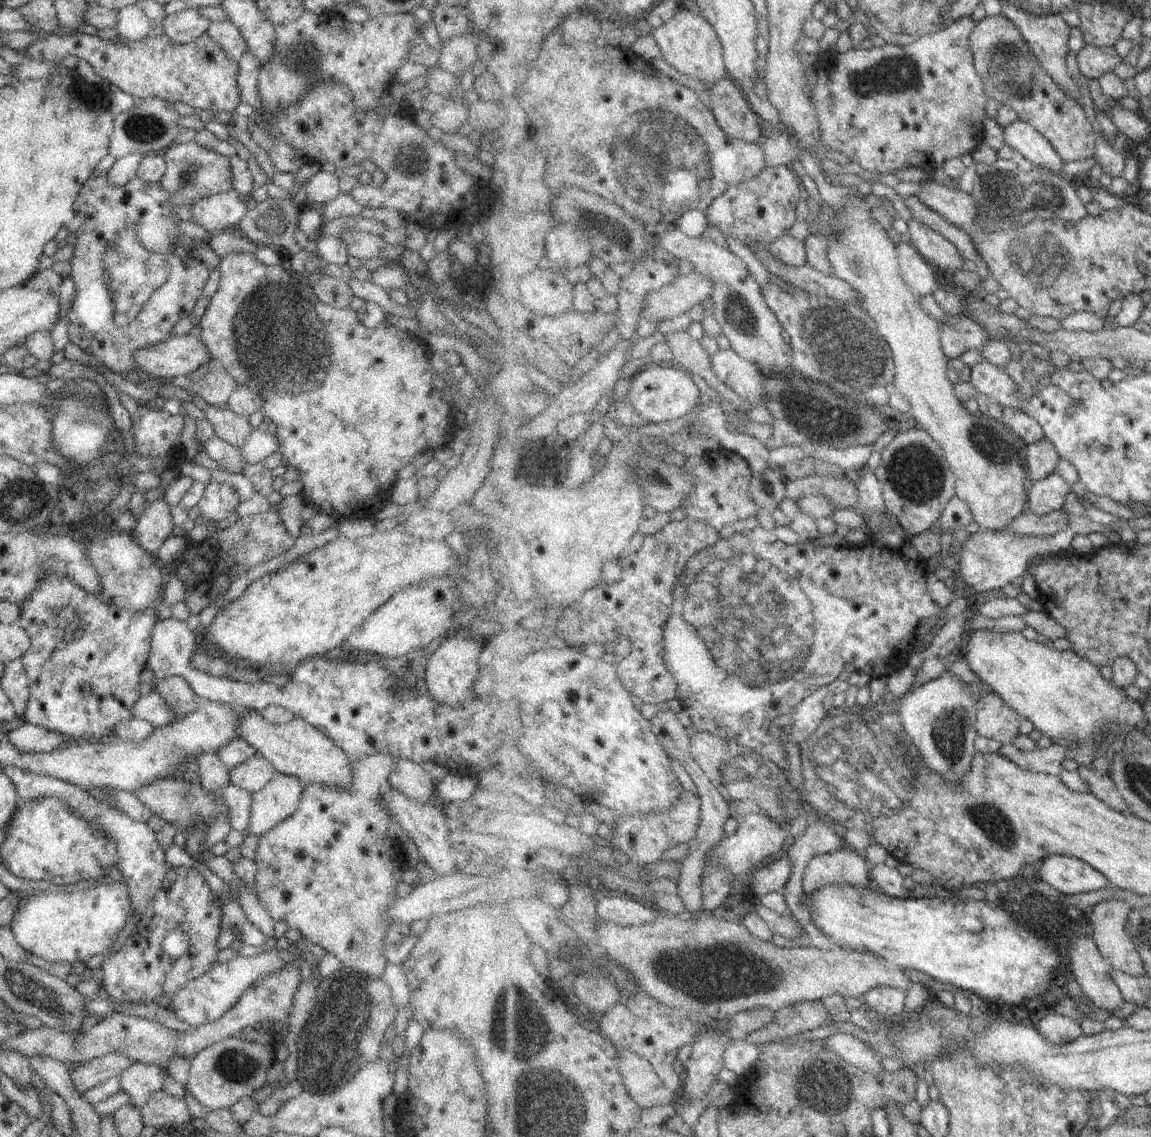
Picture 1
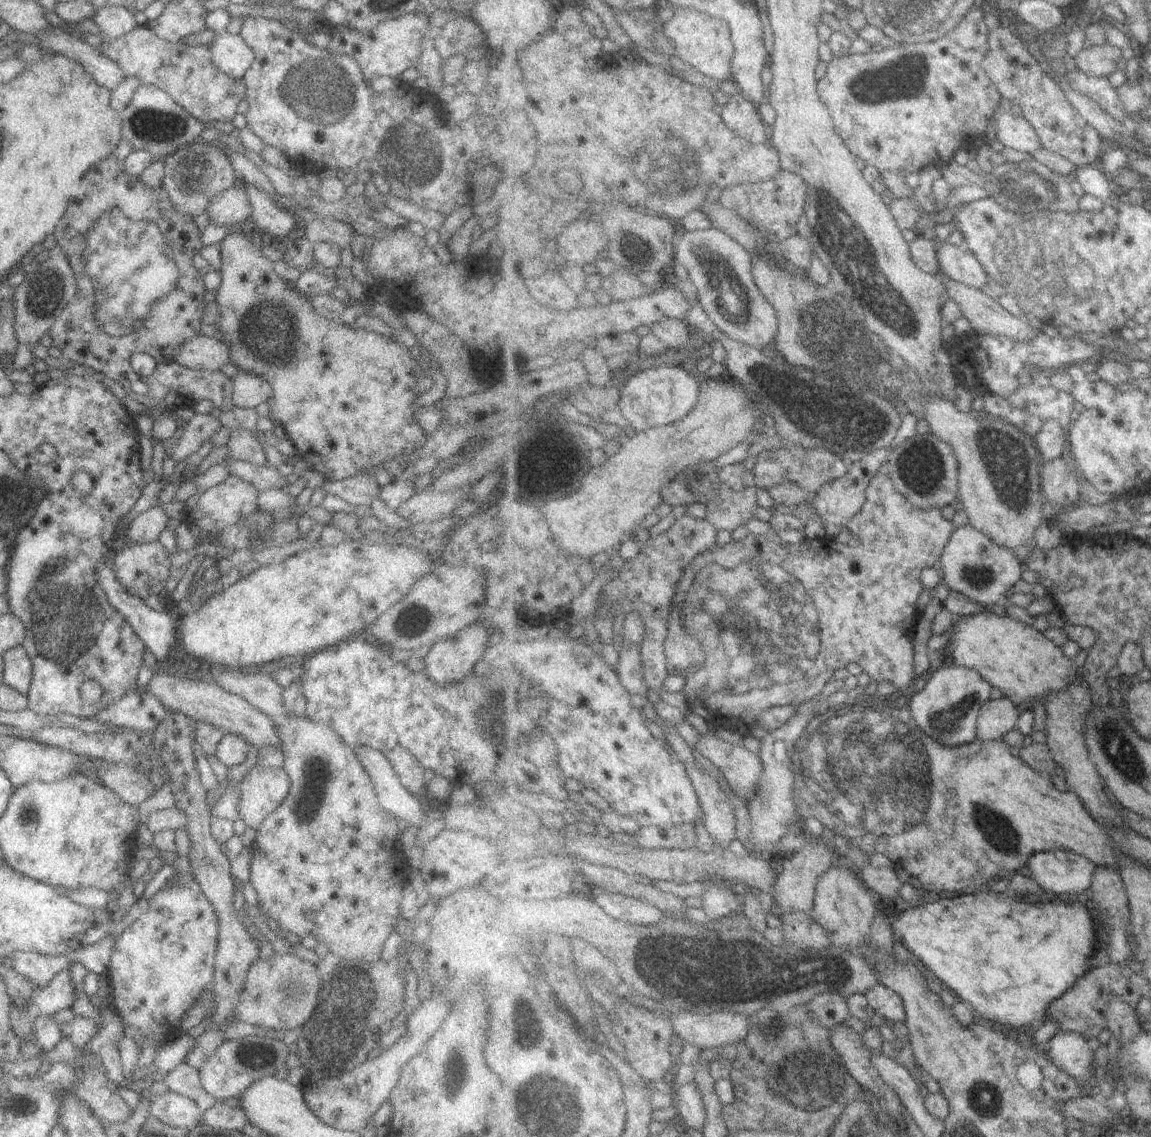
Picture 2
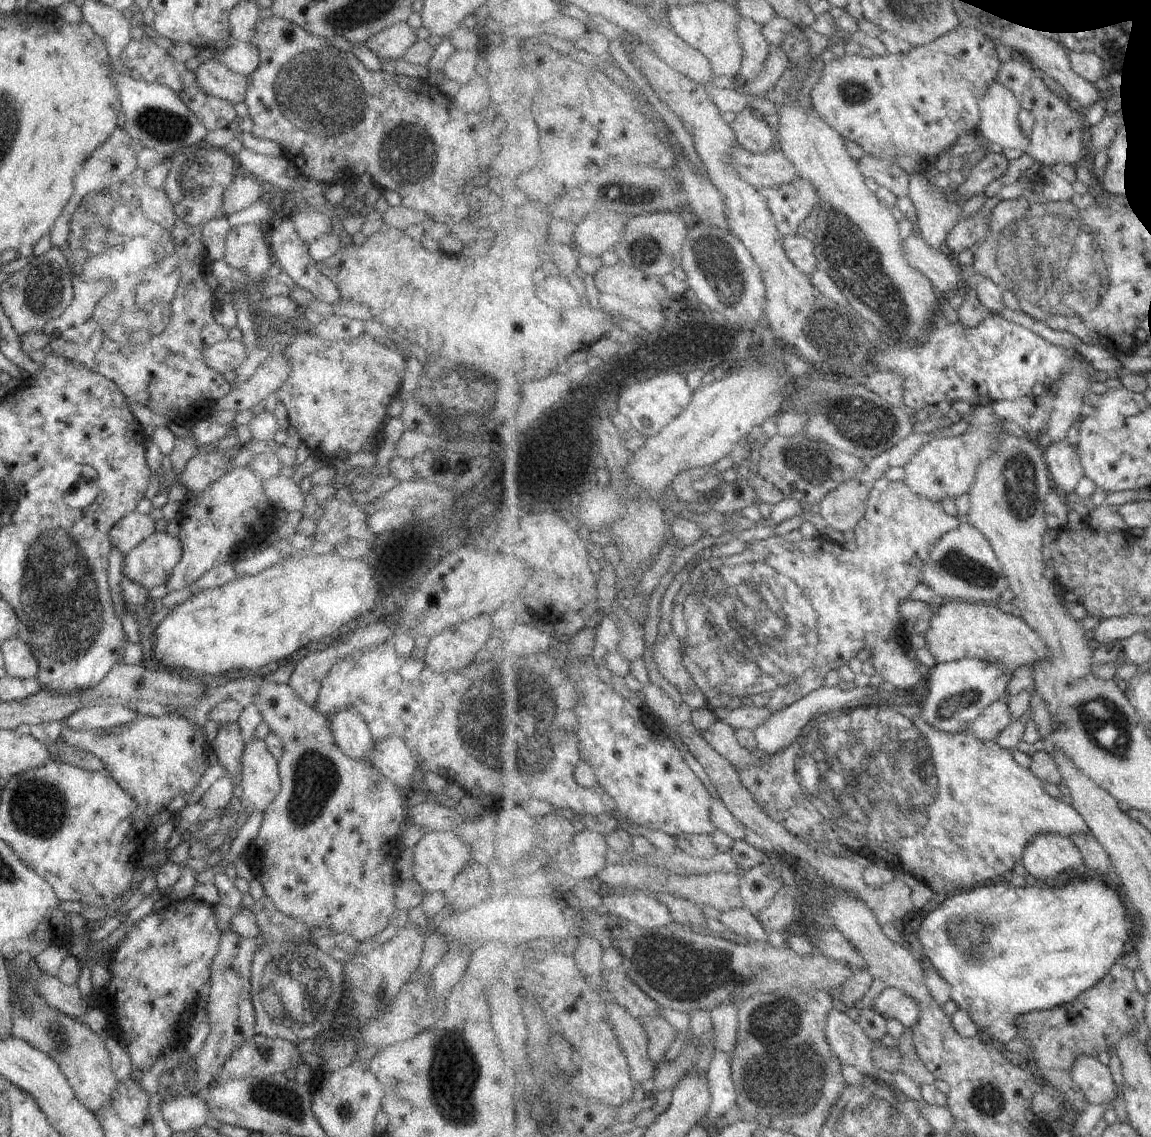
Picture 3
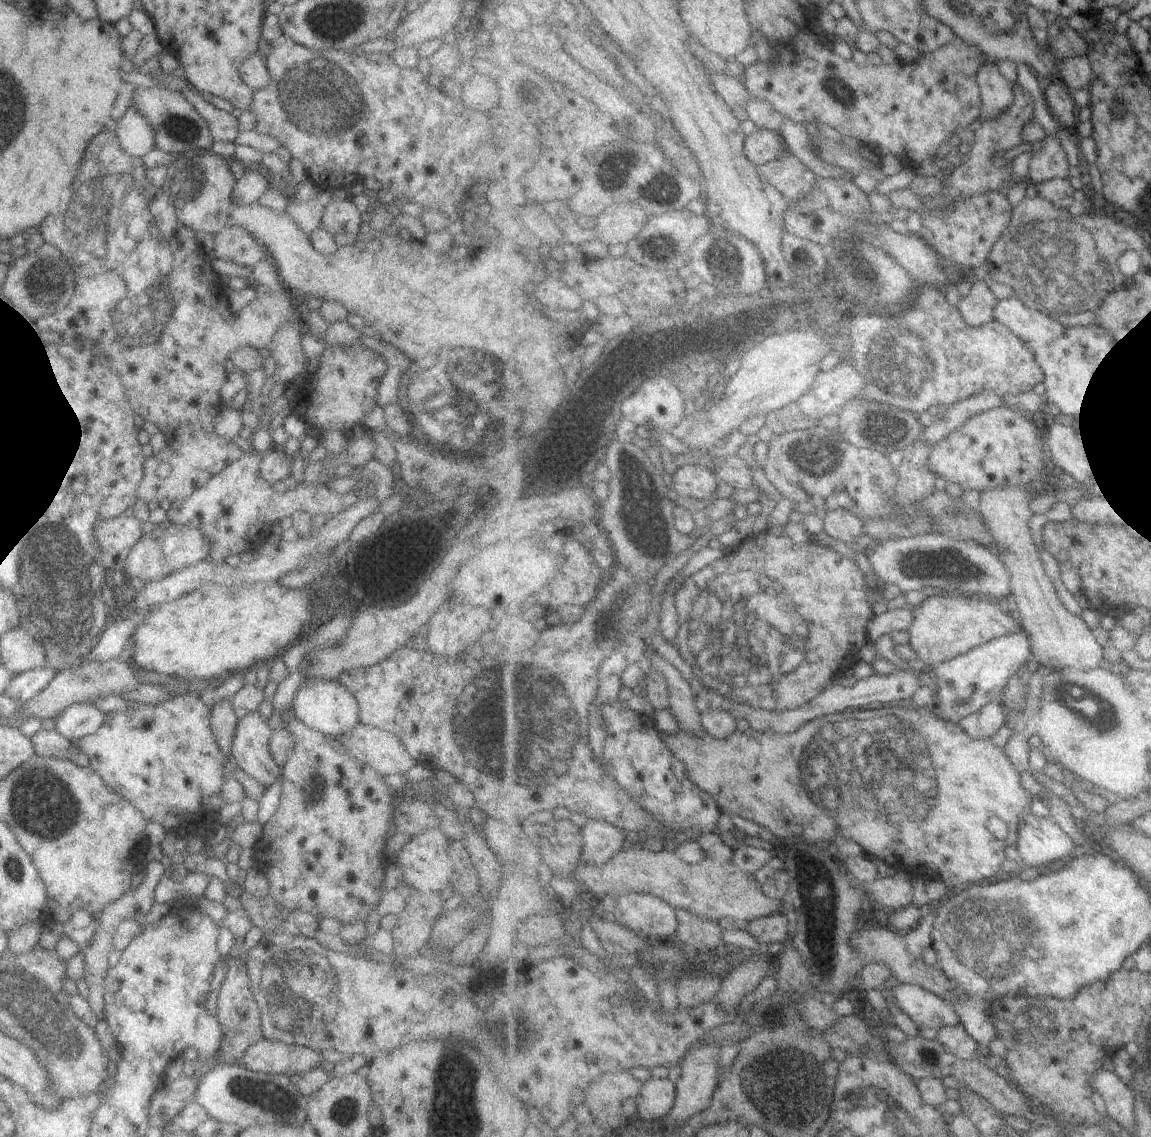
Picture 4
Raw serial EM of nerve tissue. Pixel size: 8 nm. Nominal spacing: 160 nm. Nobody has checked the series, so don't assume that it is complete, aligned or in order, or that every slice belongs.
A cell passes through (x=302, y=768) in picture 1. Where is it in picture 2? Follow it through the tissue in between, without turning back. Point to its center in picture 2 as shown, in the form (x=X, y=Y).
(x=206, y=703)

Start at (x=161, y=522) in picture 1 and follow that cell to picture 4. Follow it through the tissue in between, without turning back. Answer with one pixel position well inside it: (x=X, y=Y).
(x=116, y=536)

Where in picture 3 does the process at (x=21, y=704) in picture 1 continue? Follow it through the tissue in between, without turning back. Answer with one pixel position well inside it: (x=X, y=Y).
(x=20, y=661)

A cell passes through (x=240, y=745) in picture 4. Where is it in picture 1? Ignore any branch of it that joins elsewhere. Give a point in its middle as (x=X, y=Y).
(x=271, y=805)

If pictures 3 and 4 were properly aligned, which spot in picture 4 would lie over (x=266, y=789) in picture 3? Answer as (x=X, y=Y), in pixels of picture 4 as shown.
(x=266, y=789)

